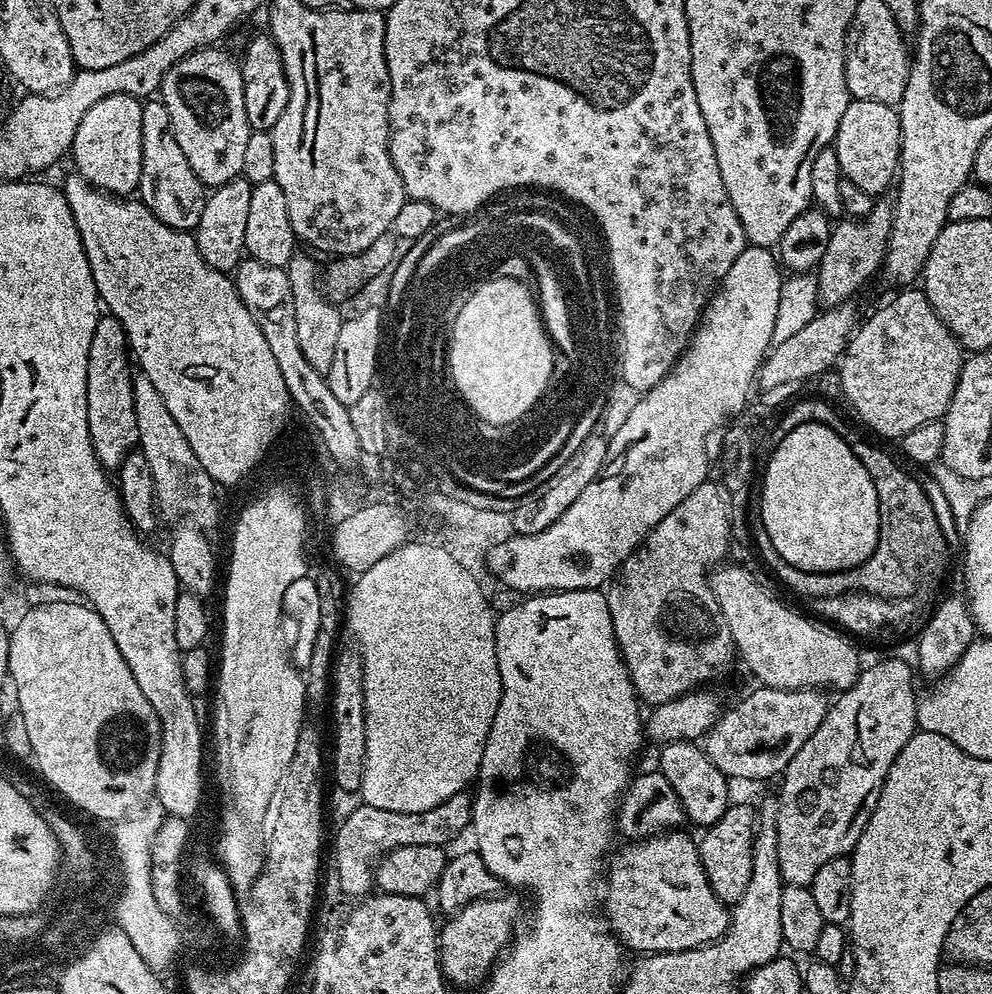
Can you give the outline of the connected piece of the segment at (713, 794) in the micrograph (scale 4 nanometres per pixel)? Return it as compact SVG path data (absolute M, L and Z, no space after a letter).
M675 740L672 744L663 745L659 751L658 770L670 782L670 786L674 786L674 794L678 794L687 819L701 826L718 822L718 818L722 818L722 814L726 814L730 807L730 780L714 764L707 751L699 743L686 740Z

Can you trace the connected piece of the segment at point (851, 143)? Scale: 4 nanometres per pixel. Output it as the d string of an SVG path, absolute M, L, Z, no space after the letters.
M849 99L836 131L834 147L841 177L871 194L893 183L900 166L900 113L891 104Z

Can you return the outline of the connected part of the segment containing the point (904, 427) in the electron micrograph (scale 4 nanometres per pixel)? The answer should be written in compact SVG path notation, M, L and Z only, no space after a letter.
M908 286L897 292L900 293L889 304L882 305L865 324L863 321L853 331L848 347L838 361L840 388L852 403L853 410L860 415L861 422L873 428L878 435L893 438L910 434L914 426L943 417L956 389L962 363L960 343L952 337L952 332L942 323L940 316L934 314L924 291Z

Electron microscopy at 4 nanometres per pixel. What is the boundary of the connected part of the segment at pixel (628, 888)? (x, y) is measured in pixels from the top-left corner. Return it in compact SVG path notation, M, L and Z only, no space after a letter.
M664 830L659 834L648 834L636 838L625 848L617 847L616 861L612 869L607 869L608 893L602 896L602 916L613 936L636 954L655 954L657 952L685 952L691 948L703 948L720 939L728 928L729 909L716 896L704 863L700 857L700 845L691 840L684 830Z

